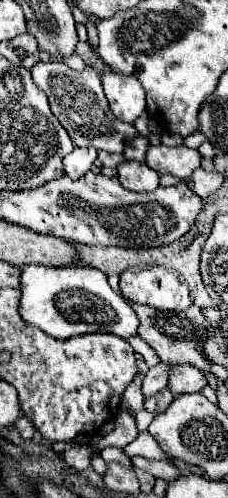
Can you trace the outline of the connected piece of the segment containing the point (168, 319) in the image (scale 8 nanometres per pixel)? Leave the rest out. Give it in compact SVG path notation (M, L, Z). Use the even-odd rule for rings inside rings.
M133 304L133 310L137 312L141 326L139 336L159 354L159 358L167 364L191 364L197 368L203 368L205 372L211 370L211 362L203 354L203 342L207 340L207 318L203 316L203 310L197 304L191 304L183 312L159 312L151 306L139 306Z

